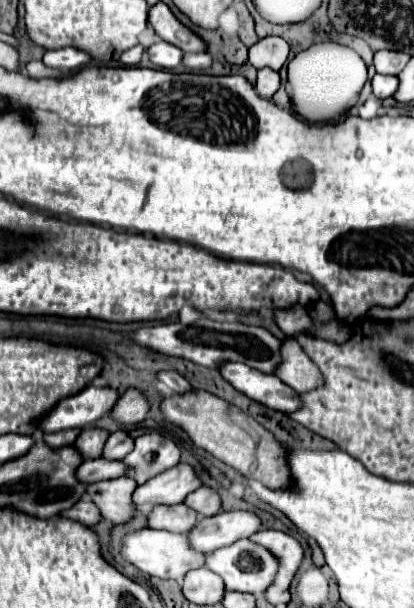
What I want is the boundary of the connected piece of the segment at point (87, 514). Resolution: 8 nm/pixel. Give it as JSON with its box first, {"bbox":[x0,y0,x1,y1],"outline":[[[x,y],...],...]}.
{"bbox":[60,498,100,526],"outline":[[[80,498],[76,506],[64,510],[64,512],[60,512],[60,514],[66,516],[66,518],[70,518],[70,520],[76,520],[76,522],[80,522],[80,524],[86,524],[86,526],[94,526],[94,524],[100,520],[100,512],[98,512],[98,508],[92,504],[90,498],[88,498],[88,500],[86,500],[86,498]]]}

